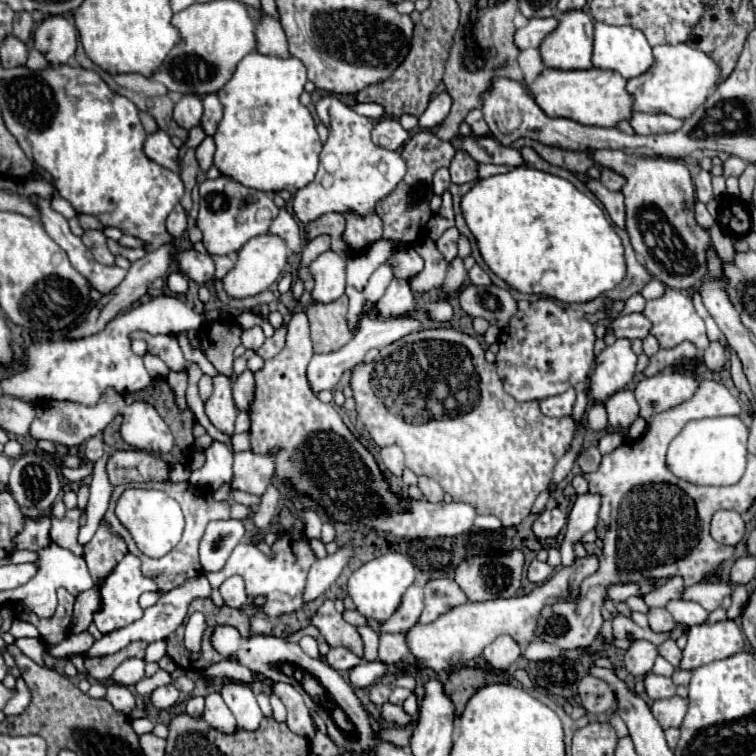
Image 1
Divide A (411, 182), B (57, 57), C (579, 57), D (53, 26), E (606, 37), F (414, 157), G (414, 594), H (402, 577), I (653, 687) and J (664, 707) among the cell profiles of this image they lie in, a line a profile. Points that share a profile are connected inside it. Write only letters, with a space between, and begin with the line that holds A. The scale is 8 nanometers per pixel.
A F
B D
C
E
G
H
I
J

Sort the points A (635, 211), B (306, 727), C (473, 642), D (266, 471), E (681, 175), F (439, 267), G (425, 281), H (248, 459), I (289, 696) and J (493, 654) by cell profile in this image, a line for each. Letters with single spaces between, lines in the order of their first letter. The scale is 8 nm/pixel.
A E
B I
C
D H
F G
J

